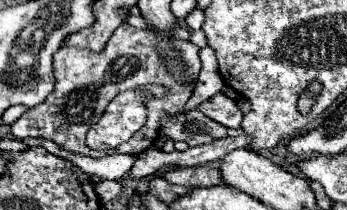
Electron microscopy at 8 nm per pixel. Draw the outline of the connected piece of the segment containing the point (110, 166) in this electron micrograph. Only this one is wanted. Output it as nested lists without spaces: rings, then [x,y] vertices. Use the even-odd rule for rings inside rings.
[[[26,138],[22,140],[28,146],[44,146],[48,152],[58,154],[60,158],[66,158],[70,162],[74,162],[78,168],[82,168],[86,174],[90,176],[98,176],[100,180],[118,180],[122,178],[126,172],[130,172],[130,168],[134,166],[138,154],[110,154],[110,156],[102,156],[102,158],[90,158],[84,154],[76,154],[76,152],[68,152],[62,146],[58,146],[52,140],[44,140],[44,138]]]

